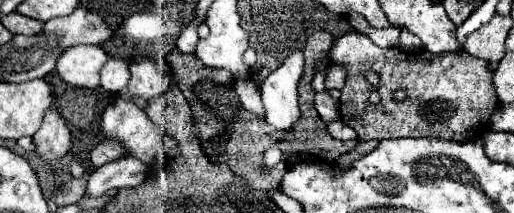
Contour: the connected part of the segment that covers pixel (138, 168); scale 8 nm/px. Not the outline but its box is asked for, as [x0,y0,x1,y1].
[86,155,148,197]

